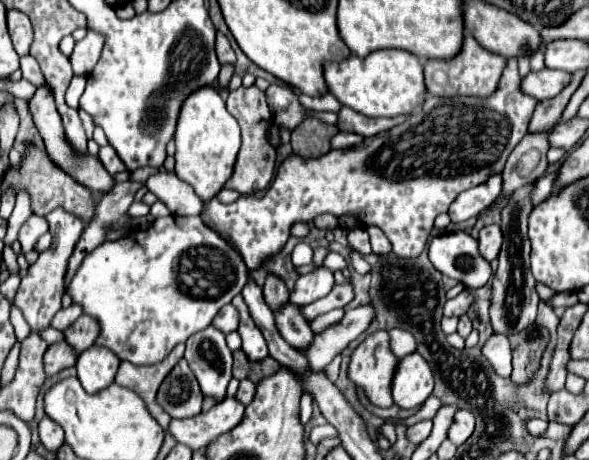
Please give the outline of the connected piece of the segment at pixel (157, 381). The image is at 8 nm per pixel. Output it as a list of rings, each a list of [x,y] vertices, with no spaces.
[[[179,343],[169,355],[167,359],[163,359],[161,363],[157,365],[147,365],[147,367],[139,367],[139,365],[131,365],[129,361],[121,361],[119,365],[119,371],[117,371],[117,377],[115,377],[115,383],[125,387],[125,389],[131,389],[135,391],[147,405],[147,411],[155,417],[155,421],[167,429],[167,421],[171,421],[171,417],[159,409],[159,403],[155,401],[155,395],[157,395],[157,389],[161,385],[161,381],[167,377],[169,369],[175,367],[175,363],[183,357],[183,351],[185,351],[185,345]]]

